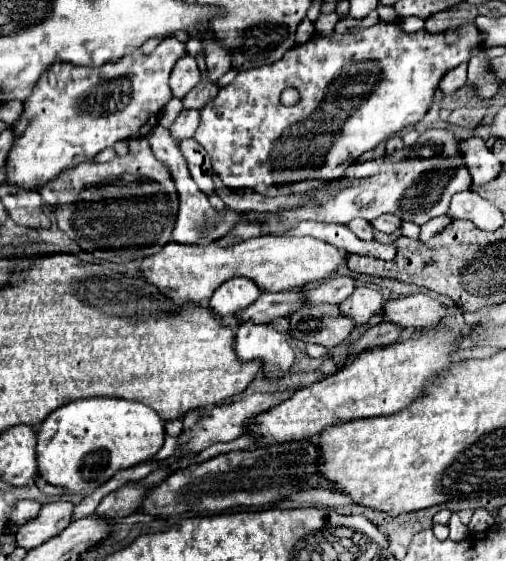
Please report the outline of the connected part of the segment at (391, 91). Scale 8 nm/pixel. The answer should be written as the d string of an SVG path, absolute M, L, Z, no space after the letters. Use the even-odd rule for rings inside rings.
M380 21L376 23L374 27L370 29L364 29L364 31L358 31L358 33L344 33L344 35L338 35L338 33L332 33L332 35L314 35L310 41L306 41L304 45L296 45L292 47L280 61L272 63L272 65L262 65L262 67L254 67L254 69L246 69L246 71L240 71L236 75L236 79L222 87L216 95L216 99L212 99L208 105L204 105L200 109L202 113L202 121L196 129L196 135L194 139L208 151L210 159L212 159L212 167L216 171L216 175L224 181L226 187L230 189L238 189L238 187L250 187L254 189L256 193L268 193L268 187L272 185L284 185L284 183L298 183L298 181L308 181L308 179L316 179L316 181L332 181L332 179L338 179L338 175L342 175L346 171L346 167L356 161L362 153L374 149L378 143L394 137L398 131L402 131L404 127L410 127L410 125L416 125L426 113L428 109L432 107L432 101L434 101L434 91L438 89L442 77L458 67L460 63L466 63L472 55L474 49L480 47L478 43L478 29L474 23L462 23L462 27L456 27L456 29L450 29L450 31L440 31L440 33L428 33L424 29L416 31L416 33L406 33L402 31L402 27L398 23L386 23L386 21ZM448 35L456 35L456 39L452 43L448 43ZM286 87L294 87L300 91L300 103L296 107L284 107L280 103L280 93L286 89Z

